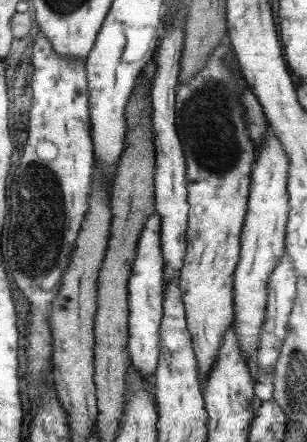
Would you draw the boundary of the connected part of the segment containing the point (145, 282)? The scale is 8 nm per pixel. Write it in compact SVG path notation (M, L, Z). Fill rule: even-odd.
M152 213L143 227L137 245L135 262L128 279L129 312L128 352L130 363L139 370L139 376L151 381L155 376L160 356L160 325L164 316L165 284L163 279L163 252L161 252L161 220L158 213Z

